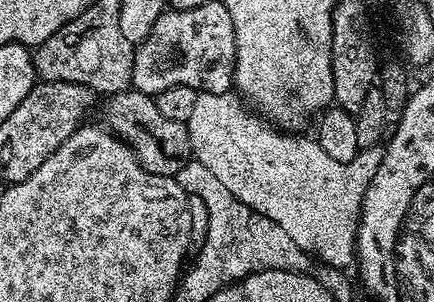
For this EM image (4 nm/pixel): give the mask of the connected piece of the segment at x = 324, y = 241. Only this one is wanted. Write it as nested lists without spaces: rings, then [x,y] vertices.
[[[234,91],[224,94],[199,92],[195,108],[189,113],[185,124],[189,133],[191,154],[206,168],[211,169],[216,179],[242,204],[248,205],[259,215],[276,221],[296,241],[299,248],[309,254],[314,253],[325,266],[339,269],[353,266],[362,203],[368,185],[383,163],[383,146],[361,148],[352,161],[336,162],[320,148],[315,138],[296,136],[266,124]]]

